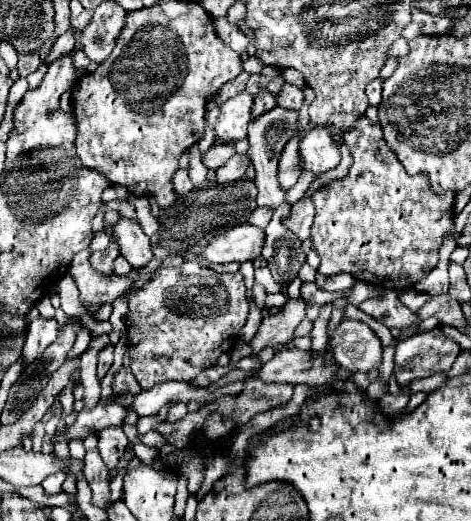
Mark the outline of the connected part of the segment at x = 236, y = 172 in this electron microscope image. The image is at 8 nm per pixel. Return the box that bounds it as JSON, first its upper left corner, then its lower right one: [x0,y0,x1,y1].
[217,153,251,183]

